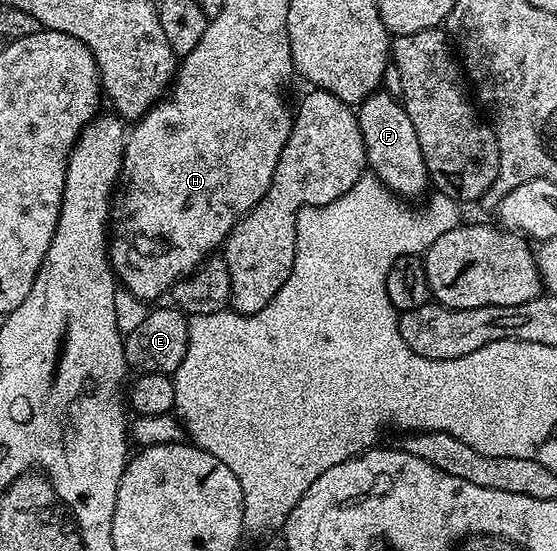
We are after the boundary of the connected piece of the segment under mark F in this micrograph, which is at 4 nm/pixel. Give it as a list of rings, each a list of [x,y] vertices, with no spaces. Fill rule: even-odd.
[[[380,89],[365,102],[358,104],[357,114],[361,137],[365,141],[365,163],[370,174],[377,176],[394,195],[407,201],[415,201],[415,198],[429,187],[429,178],[417,132],[413,129],[402,102]]]

